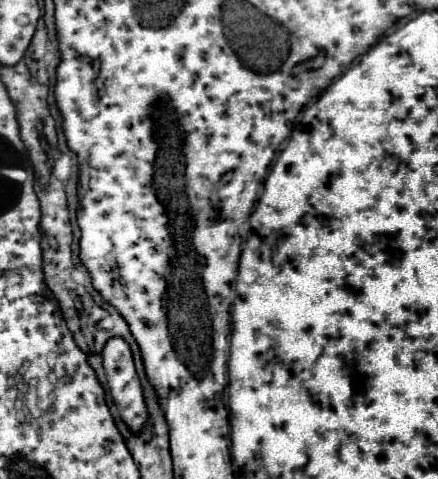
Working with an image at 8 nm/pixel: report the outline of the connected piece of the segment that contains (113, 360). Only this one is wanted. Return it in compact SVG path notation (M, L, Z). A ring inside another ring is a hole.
M120 337L110 339L102 351L102 359L104 359L110 393L114 397L114 403L118 405L124 423L130 429L140 429L148 413L128 343Z

